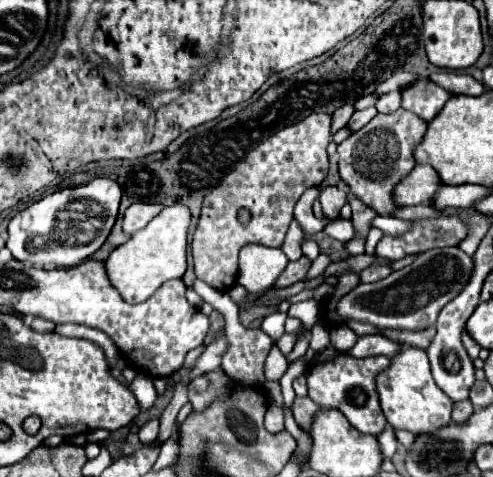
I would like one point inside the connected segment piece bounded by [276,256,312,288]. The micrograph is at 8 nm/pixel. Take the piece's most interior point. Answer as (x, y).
(295, 271)

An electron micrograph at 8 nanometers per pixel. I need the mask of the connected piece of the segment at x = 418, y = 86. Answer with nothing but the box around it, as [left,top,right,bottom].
[402,78,450,122]

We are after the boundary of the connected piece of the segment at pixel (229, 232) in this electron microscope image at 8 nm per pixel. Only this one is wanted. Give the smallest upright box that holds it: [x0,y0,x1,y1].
[192,114,332,290]

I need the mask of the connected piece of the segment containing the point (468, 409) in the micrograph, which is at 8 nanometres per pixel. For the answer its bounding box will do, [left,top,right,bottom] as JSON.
[452,400,474,422]

